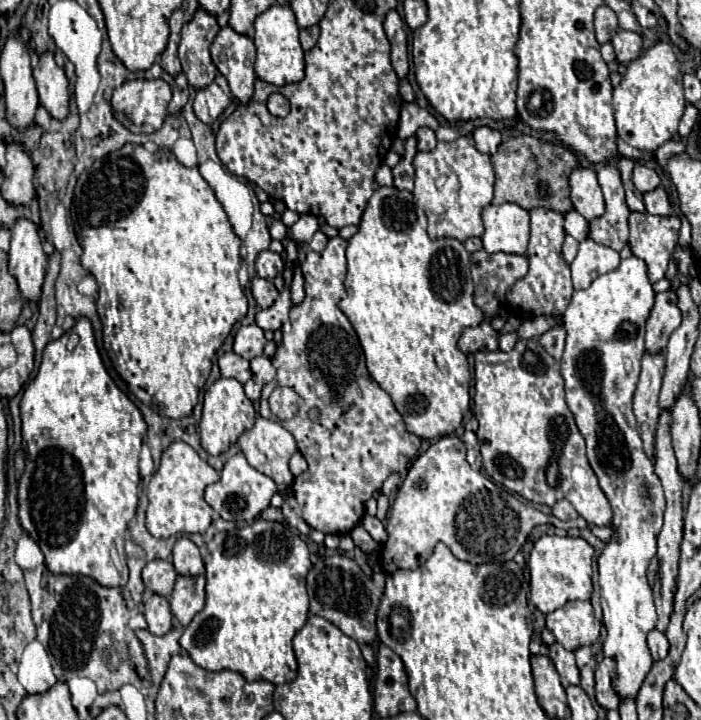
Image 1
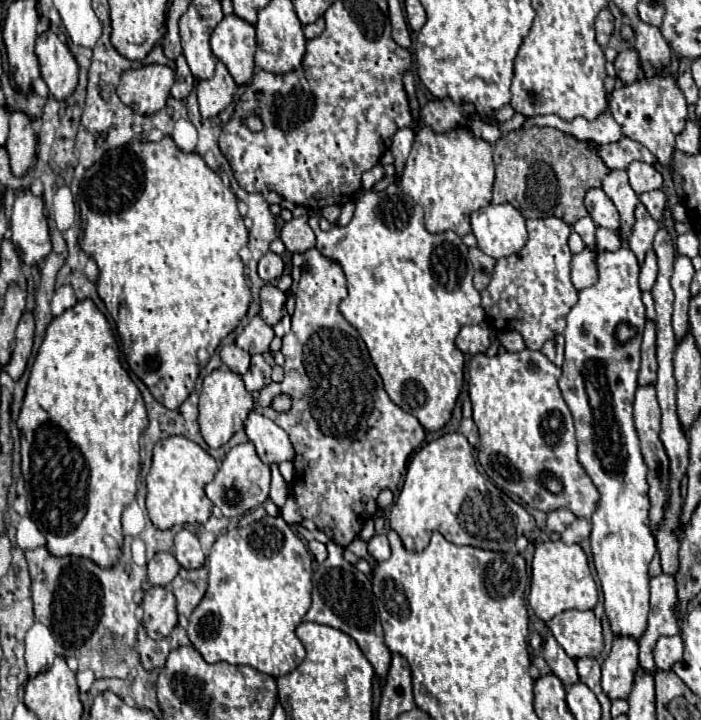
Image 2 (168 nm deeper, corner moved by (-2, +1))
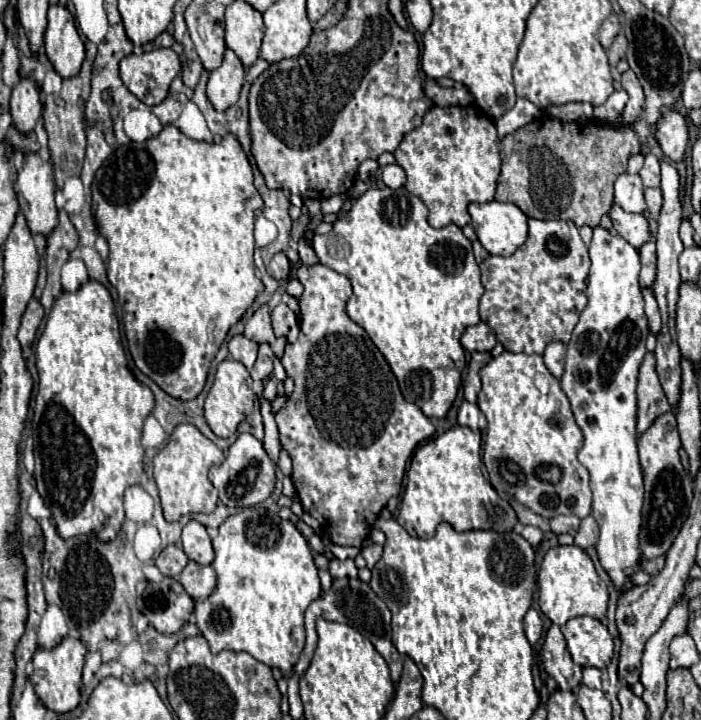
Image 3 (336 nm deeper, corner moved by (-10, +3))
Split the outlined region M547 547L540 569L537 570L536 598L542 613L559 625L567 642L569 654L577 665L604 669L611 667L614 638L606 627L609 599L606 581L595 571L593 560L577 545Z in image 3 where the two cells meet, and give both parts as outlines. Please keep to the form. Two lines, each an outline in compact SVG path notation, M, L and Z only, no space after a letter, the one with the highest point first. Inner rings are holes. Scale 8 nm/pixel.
M577 545L547 547L540 569L537 570L536 598L542 613L555 625L565 625L575 617L589 616L606 622L609 592L606 581L595 571L593 560Z
M582 616L567 621L560 628L569 654L577 665L604 670L611 667L614 638L604 622Z

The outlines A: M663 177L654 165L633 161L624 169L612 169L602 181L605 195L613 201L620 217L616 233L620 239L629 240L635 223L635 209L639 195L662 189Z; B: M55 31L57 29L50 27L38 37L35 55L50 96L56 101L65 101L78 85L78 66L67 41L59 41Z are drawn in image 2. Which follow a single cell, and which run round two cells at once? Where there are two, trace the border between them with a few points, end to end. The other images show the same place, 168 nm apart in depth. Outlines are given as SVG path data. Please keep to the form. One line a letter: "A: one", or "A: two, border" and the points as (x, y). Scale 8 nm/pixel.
A: two, border (626, 169), (628, 183), (637, 196)
B: one

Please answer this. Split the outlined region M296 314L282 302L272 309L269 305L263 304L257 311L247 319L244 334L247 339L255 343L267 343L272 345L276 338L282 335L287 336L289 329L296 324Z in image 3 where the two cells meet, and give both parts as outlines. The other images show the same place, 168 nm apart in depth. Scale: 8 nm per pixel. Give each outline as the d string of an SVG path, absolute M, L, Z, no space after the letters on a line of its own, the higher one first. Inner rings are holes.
M282 302L271 311L272 328L275 338L287 336L289 329L296 324L296 314Z
M263 304L251 315L251 318L247 319L244 327L244 334L247 339L251 339L251 341L258 344L267 343L272 345L272 343L275 343L271 311L272 308L269 305Z

